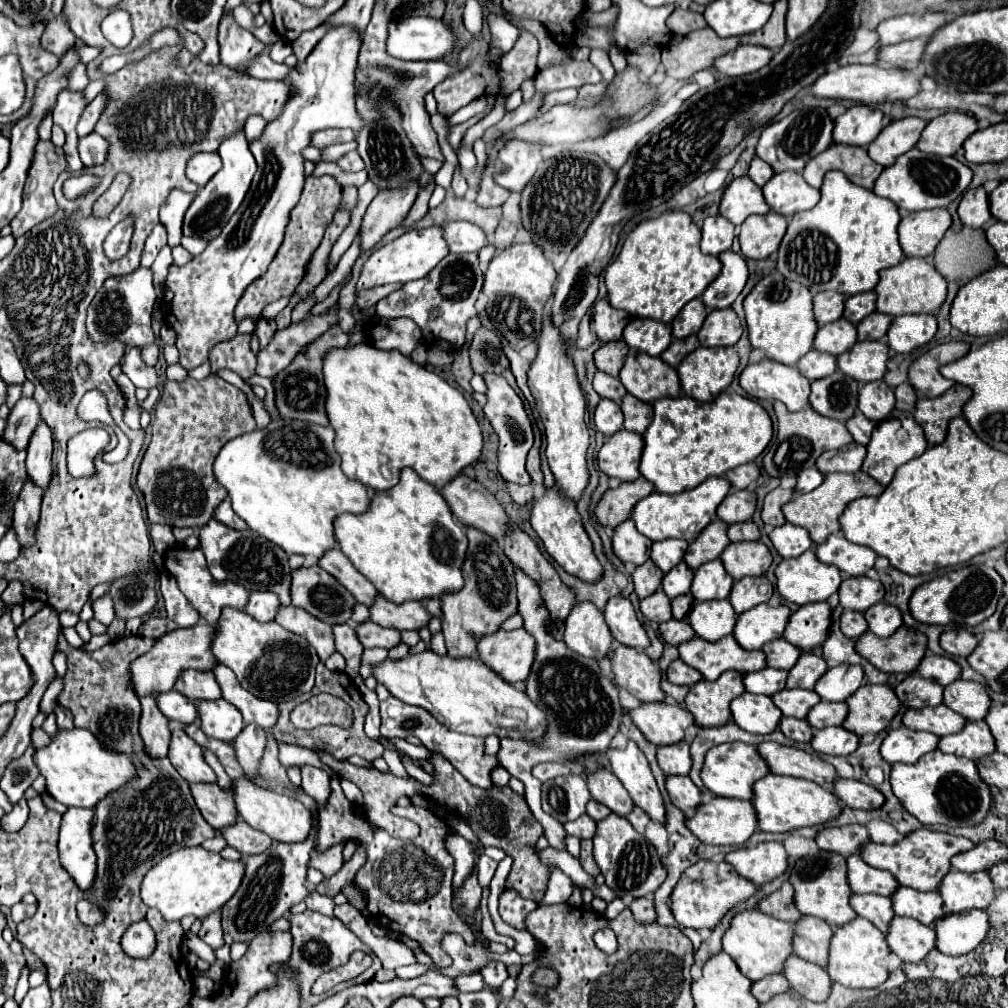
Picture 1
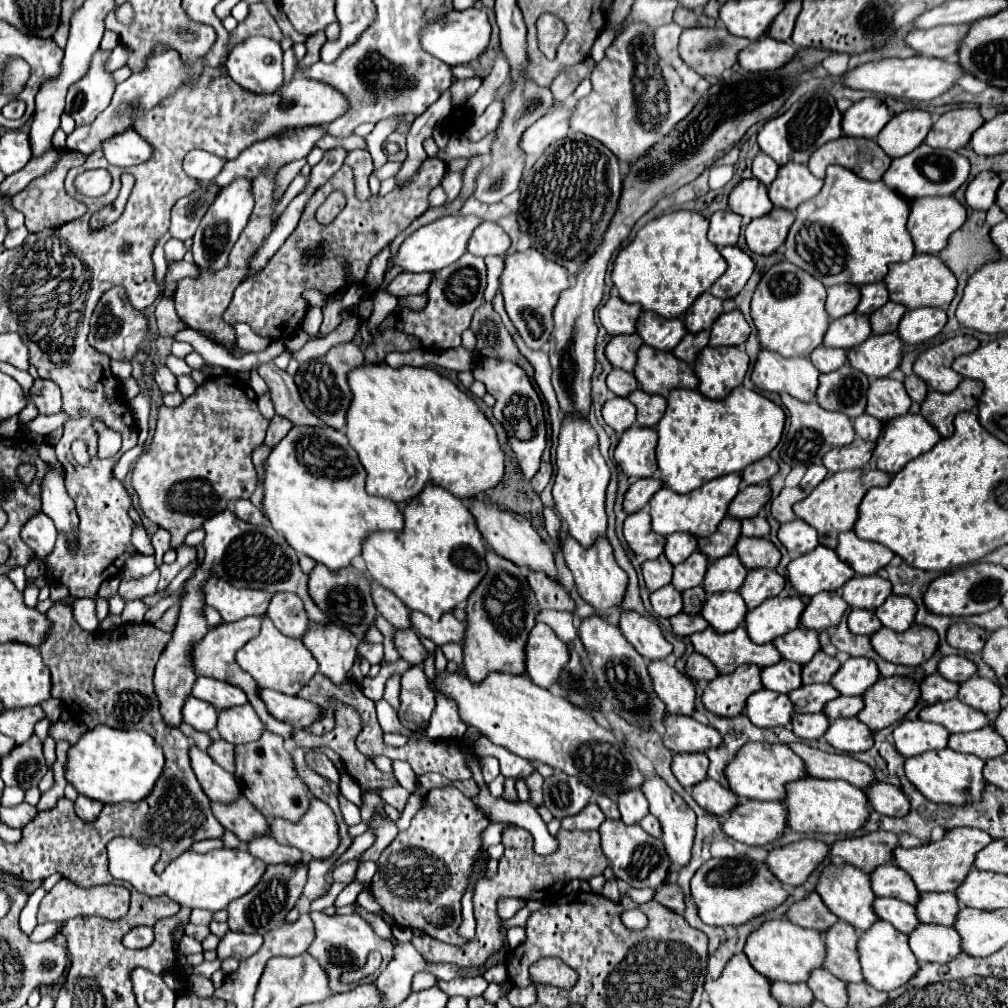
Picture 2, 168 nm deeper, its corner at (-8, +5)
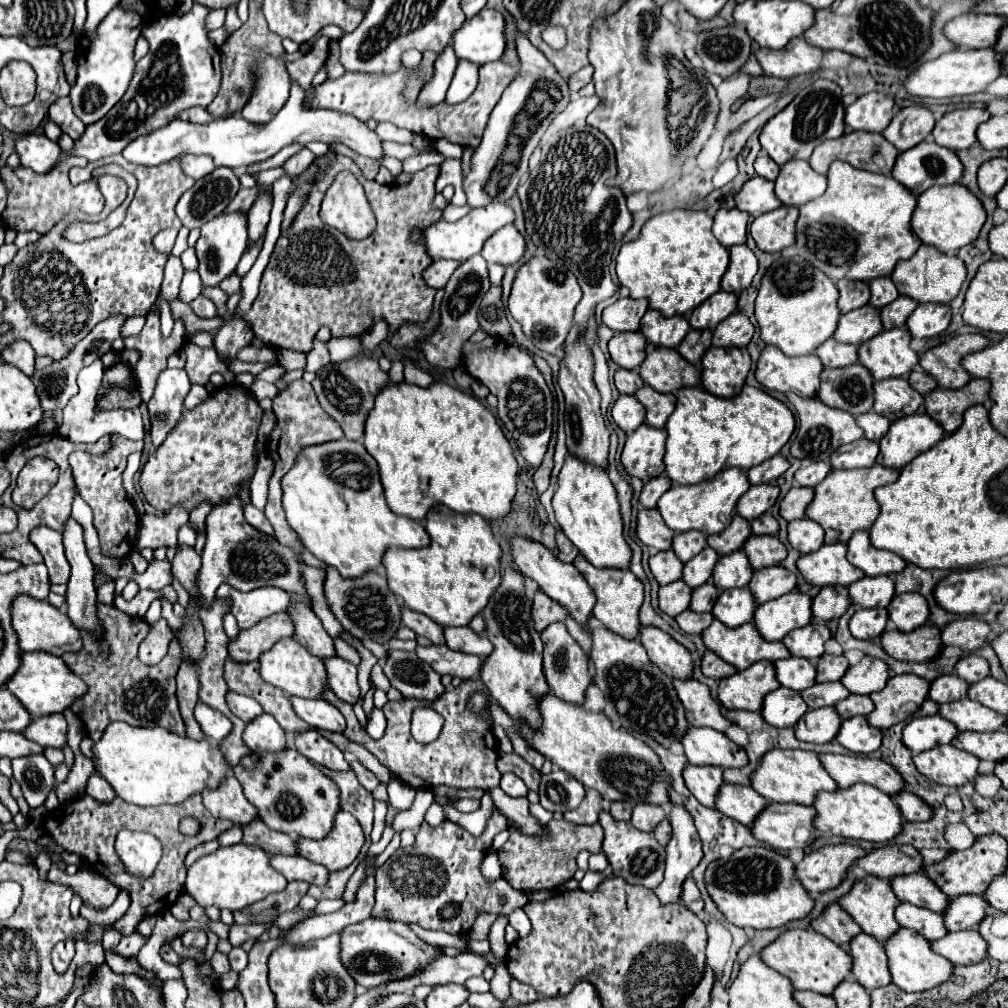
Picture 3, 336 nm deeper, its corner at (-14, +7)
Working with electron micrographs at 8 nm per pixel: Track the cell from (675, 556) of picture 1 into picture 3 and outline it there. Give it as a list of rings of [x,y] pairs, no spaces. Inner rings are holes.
[[[690,530],[690,532],[680,532],[680,534],[674,536],[672,550],[686,564],[696,554],[700,554],[704,546],[706,546],[706,534],[698,532],[698,530]]]

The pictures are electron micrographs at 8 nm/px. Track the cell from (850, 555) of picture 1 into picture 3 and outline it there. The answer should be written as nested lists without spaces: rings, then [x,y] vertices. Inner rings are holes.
[[[854,532],[848,540],[848,560],[856,568],[860,568],[866,576],[880,576],[880,574],[896,574],[902,572],[906,562],[890,552],[874,548],[868,540],[868,532]]]

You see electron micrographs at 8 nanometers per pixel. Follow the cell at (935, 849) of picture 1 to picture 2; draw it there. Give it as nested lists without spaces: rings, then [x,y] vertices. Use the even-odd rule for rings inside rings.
[[[954,828],[950,830],[944,840],[940,842],[930,842],[920,848],[902,848],[896,850],[896,866],[900,866],[908,876],[912,876],[916,888],[920,892],[954,892],[964,878],[968,876],[976,854],[986,848],[992,842],[990,834],[978,828]]]

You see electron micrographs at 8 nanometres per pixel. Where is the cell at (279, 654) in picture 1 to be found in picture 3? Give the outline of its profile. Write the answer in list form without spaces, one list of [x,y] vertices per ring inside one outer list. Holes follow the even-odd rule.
[[[294,638],[278,640],[278,644],[274,644],[274,648],[270,648],[270,652],[262,652],[258,662],[260,662],[262,680],[266,680],[272,686],[282,688],[286,696],[318,698],[318,696],[322,696],[322,690],[328,684],[324,662],[318,660],[316,656],[310,656],[310,652],[306,652],[306,648],[302,648]]]

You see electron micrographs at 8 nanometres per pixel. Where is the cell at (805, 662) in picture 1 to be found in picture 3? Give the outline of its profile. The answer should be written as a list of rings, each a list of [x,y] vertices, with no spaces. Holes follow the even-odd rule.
[[[824,654],[818,662],[816,662],[816,682],[834,682],[840,680],[844,676],[848,668],[848,660],[844,656],[830,656]]]

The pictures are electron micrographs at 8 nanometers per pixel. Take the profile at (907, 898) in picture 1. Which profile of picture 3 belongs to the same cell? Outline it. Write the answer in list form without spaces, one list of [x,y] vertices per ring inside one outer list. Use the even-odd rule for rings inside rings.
[[[966,894],[966,896],[956,896],[948,900],[948,906],[944,910],[944,924],[950,932],[956,930],[968,930],[976,928],[978,922],[986,914],[986,900],[976,894]]]

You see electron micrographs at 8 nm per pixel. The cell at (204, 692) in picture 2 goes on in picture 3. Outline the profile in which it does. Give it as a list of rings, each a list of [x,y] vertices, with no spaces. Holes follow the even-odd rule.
[[[228,690],[228,694],[226,694],[226,704],[232,710],[232,714],[236,714],[244,722],[250,722],[250,720],[254,720],[256,716],[260,716],[264,712],[262,706],[254,698],[232,692],[232,690]]]

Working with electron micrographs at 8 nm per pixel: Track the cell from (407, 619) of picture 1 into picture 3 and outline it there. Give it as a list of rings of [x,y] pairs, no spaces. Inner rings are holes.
[[[468,626],[466,628],[442,628],[442,630],[444,630],[446,646],[452,648],[452,650],[476,654],[480,658],[486,658],[492,652],[492,642],[486,636],[480,638]]]

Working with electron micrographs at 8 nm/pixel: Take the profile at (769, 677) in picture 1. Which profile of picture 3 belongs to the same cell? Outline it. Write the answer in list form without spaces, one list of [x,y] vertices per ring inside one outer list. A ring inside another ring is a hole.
[[[786,658],[774,662],[776,666],[776,678],[784,688],[802,692],[804,688],[810,688],[816,680],[816,666],[806,658]]]

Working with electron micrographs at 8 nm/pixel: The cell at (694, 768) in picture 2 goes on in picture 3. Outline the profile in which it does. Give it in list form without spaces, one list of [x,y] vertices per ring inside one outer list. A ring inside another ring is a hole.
[[[686,764],[684,768],[684,782],[688,790],[708,808],[714,808],[714,798],[718,794],[718,788],[722,786],[722,768],[698,768],[692,764]]]

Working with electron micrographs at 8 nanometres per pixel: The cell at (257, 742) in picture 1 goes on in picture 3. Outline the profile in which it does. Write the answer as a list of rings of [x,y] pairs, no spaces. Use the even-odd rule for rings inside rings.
[[[286,748],[286,752],[252,752],[232,770],[242,784],[246,798],[258,808],[258,816],[268,828],[286,832],[294,838],[304,836],[314,840],[324,838],[330,832],[334,814],[340,808],[338,786],[306,756],[298,754],[296,748]]]

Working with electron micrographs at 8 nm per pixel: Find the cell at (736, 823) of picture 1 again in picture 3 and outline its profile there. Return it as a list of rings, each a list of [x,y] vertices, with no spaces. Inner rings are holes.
[[[768,804],[762,810],[762,816],[754,824],[750,824],[750,834],[772,846],[774,850],[792,850],[792,848],[806,848],[816,838],[816,830],[812,826],[812,818],[816,816],[816,810],[812,806],[800,806],[800,804]]]

